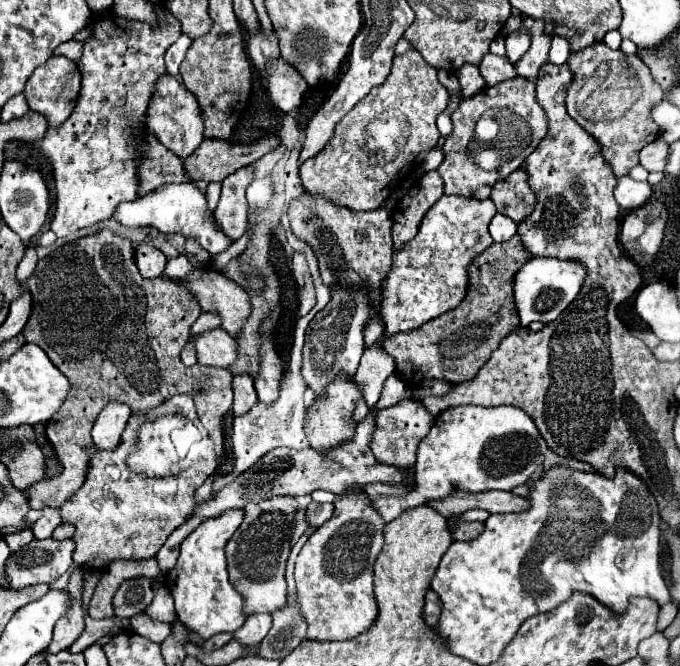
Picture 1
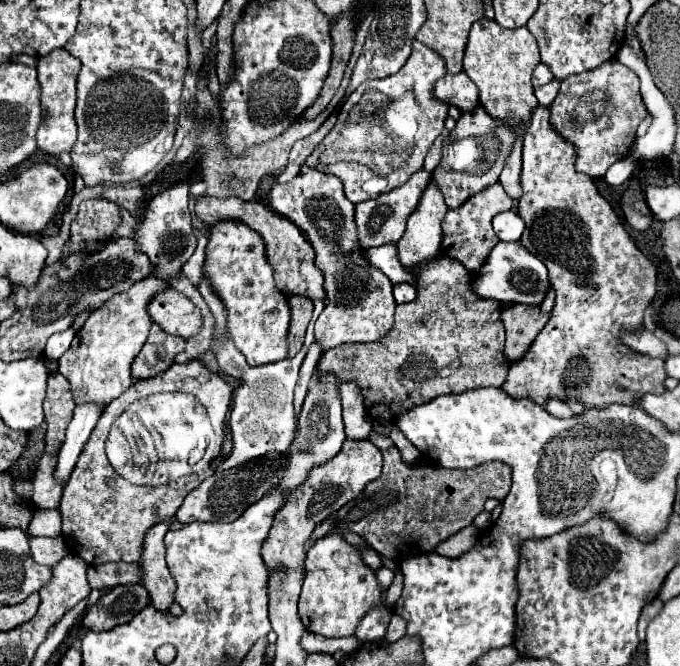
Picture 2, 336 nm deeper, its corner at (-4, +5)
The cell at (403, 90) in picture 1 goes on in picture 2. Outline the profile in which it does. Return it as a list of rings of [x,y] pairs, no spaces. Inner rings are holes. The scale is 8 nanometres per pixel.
[[[414,40],[410,58],[394,76],[366,80],[346,98],[340,106],[336,126],[306,158],[306,164],[340,178],[352,204],[402,186],[414,172],[422,170],[428,148],[444,130],[448,106],[432,96],[432,84],[444,74],[446,66],[442,58]]]

